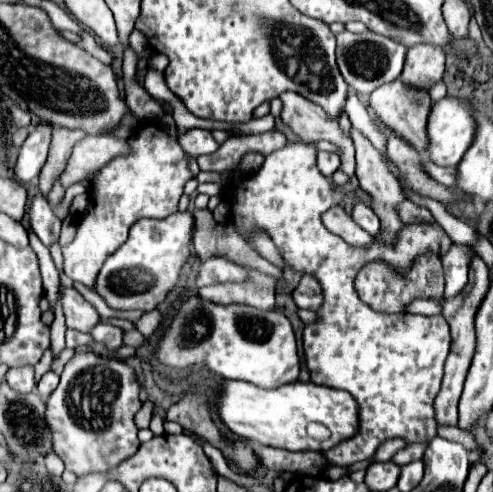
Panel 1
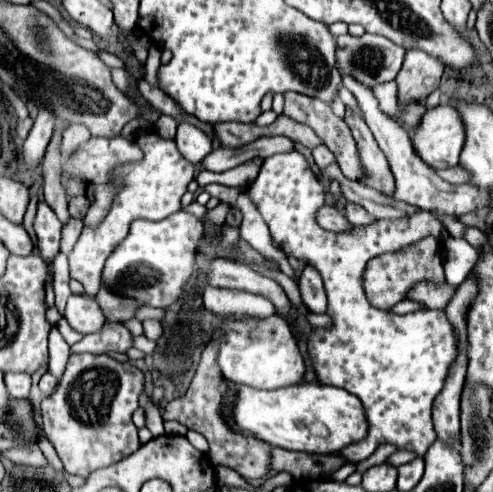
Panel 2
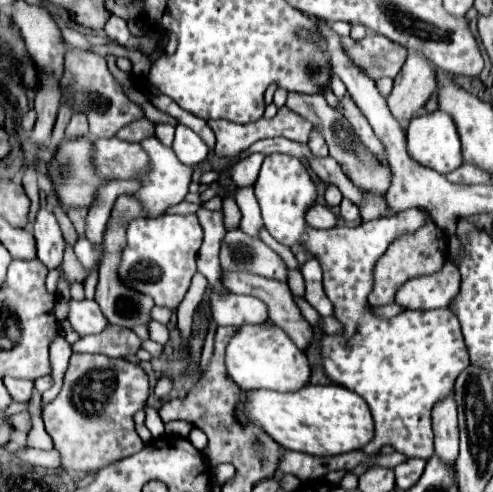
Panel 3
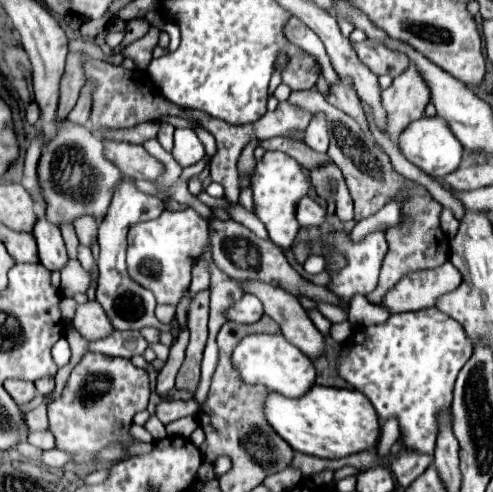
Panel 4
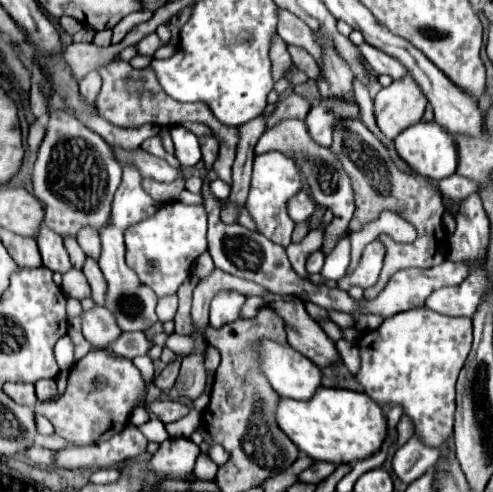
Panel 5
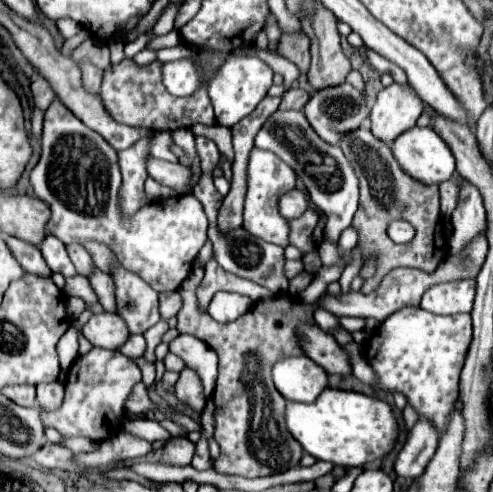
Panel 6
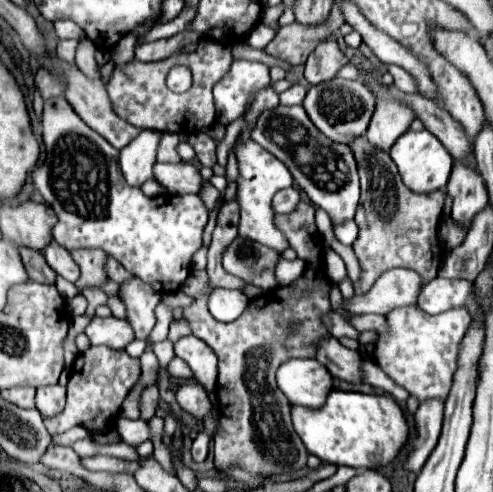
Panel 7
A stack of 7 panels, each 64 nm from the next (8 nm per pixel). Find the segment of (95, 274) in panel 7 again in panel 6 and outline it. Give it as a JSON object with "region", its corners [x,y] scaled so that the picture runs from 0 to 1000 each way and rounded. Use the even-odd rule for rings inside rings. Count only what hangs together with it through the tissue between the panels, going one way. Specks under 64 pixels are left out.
{"region":[[[142,496],[142,500],[134,500],[134,504],[138,504],[142,528],[150,533],[158,557],[162,557],[162,561],[174,561],[174,565],[187,561],[187,553],[191,553],[191,533],[187,533],[183,512],[178,512],[170,500],[162,500],[162,496]]]}

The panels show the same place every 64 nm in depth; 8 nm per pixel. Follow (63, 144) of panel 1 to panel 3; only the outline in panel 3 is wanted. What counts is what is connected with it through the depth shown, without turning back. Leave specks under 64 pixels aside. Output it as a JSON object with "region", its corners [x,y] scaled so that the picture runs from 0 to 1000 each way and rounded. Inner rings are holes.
{"region":[[[162,228],[146,232],[142,252],[134,260],[134,276],[146,280],[146,276],[174,276],[174,272],[178,272],[178,244],[170,244],[170,232]]]}

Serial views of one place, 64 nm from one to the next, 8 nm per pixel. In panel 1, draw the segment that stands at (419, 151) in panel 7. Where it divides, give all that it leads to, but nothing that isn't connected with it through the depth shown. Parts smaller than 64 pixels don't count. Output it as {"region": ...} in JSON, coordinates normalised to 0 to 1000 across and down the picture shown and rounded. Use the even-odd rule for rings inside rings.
{"region":[[[897,199],[884,207],[872,224],[864,272],[868,272],[868,297],[864,313],[868,321],[888,337],[929,337],[941,309],[953,301],[957,280],[966,264],[966,244],[957,240],[957,228],[949,220],[945,203],[921,203],[921,199]]]}

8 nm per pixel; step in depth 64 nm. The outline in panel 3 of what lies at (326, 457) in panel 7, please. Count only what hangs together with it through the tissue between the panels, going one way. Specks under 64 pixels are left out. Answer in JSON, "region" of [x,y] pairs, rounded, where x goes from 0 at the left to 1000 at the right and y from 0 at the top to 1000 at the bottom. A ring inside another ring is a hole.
{"region":[[[625,780],[609,797],[519,793],[503,809],[499,841],[515,862],[535,870],[580,915],[604,915],[641,927],[682,927],[738,911],[759,886],[755,841],[734,805],[698,785]]]}

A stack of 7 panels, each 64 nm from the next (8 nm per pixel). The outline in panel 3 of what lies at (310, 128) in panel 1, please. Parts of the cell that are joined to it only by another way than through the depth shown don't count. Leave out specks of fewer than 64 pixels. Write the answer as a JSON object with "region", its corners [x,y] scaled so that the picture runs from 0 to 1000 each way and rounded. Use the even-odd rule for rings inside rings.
{"region":[[[588,187],[580,215],[600,232],[625,240],[637,256],[653,264],[653,276],[661,280],[669,301],[669,317],[690,333],[694,350],[714,366],[714,374],[730,382],[730,390],[763,390],[763,398],[783,398],[787,374],[795,370],[795,350],[787,350],[787,329],[763,333],[763,325],[755,325],[755,313],[746,309],[746,301],[738,301],[738,293],[730,293],[722,268],[714,268],[714,256],[706,252],[706,244],[698,244],[690,224],[669,220],[653,191],[609,191],[609,187]]]}

